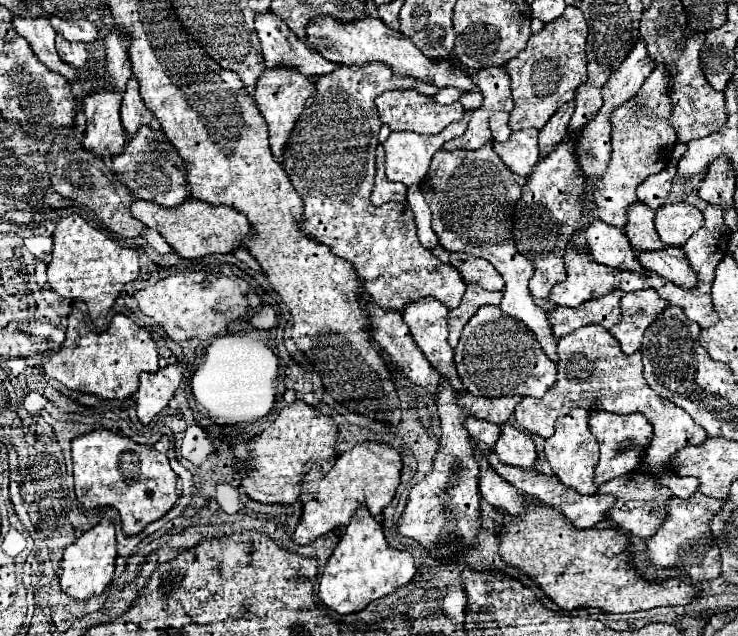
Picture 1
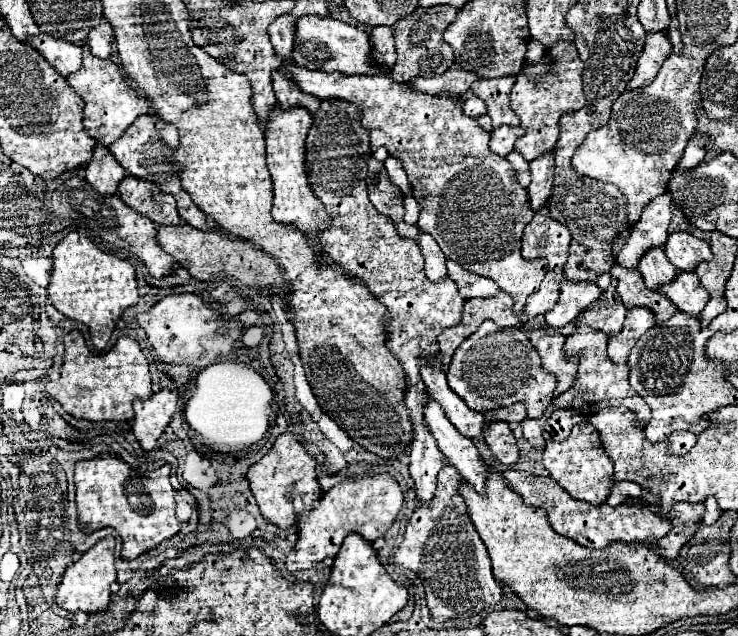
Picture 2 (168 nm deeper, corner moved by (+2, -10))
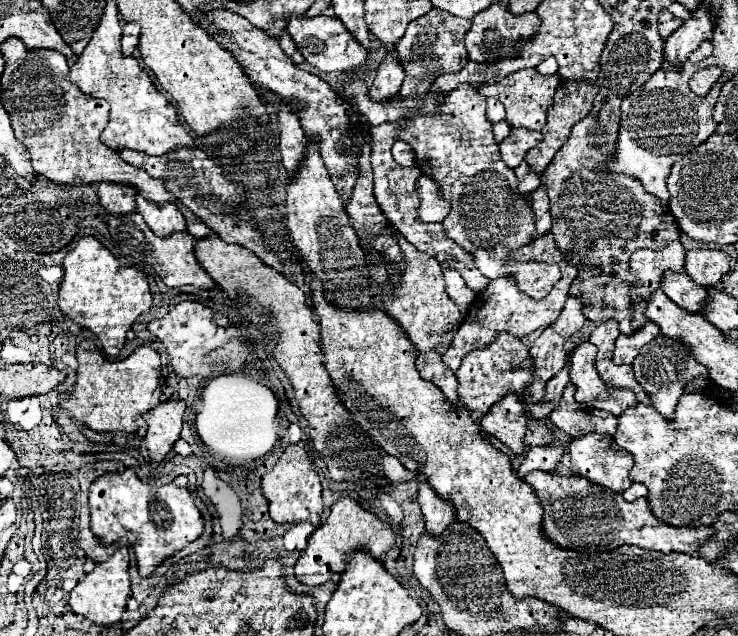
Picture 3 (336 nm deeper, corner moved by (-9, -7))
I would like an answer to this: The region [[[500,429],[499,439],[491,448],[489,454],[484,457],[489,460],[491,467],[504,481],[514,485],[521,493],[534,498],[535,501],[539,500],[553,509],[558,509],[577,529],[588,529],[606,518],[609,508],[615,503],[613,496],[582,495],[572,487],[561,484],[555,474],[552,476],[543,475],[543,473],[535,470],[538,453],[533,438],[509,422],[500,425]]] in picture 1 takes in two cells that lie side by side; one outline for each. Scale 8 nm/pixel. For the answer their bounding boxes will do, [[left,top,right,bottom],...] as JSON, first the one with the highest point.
[[491,422,538,470],[484,450,615,529]]

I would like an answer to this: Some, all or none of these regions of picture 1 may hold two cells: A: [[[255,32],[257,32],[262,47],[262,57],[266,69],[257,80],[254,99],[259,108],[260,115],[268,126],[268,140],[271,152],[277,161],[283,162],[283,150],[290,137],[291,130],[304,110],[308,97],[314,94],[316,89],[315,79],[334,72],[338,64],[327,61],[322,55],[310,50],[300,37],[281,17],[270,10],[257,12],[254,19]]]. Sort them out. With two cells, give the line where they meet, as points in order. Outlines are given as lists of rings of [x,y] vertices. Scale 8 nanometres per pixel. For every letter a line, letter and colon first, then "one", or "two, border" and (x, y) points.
A: two, border (266, 68), (275, 65), (293, 67), (314, 79)

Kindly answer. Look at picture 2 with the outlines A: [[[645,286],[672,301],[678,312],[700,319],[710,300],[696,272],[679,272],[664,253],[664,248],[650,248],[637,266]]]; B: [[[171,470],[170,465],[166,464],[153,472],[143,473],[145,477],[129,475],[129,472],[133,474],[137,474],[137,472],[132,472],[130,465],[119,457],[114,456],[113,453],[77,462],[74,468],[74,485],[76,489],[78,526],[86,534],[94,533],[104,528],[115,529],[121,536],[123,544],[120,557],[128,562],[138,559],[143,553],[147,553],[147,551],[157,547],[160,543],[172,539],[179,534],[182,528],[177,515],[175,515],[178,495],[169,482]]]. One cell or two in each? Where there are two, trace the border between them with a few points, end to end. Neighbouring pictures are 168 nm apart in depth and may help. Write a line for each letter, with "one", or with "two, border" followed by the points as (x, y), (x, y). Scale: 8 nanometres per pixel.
A: two, border (680, 272), (671, 282), (663, 284), (659, 288), (660, 291)
B: one

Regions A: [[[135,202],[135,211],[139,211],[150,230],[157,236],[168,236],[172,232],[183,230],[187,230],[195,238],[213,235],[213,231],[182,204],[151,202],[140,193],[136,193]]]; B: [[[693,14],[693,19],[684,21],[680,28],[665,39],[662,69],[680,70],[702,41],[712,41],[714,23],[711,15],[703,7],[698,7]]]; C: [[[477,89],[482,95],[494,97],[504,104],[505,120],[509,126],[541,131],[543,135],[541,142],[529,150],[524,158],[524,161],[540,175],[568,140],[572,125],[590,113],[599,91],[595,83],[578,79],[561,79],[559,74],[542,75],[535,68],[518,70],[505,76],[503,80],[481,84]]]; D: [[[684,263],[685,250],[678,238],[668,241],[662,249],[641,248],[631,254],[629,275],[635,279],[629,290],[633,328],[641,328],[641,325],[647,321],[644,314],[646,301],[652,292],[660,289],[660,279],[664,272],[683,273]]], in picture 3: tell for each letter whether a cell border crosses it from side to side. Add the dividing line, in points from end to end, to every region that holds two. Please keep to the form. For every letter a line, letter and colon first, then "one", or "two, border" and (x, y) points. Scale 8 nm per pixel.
A: two, border (178, 204), (177, 207), (185, 219), (187, 229)
B: one
C: two, border (561, 79), (545, 111), (545, 121), (541, 130)
D: one

